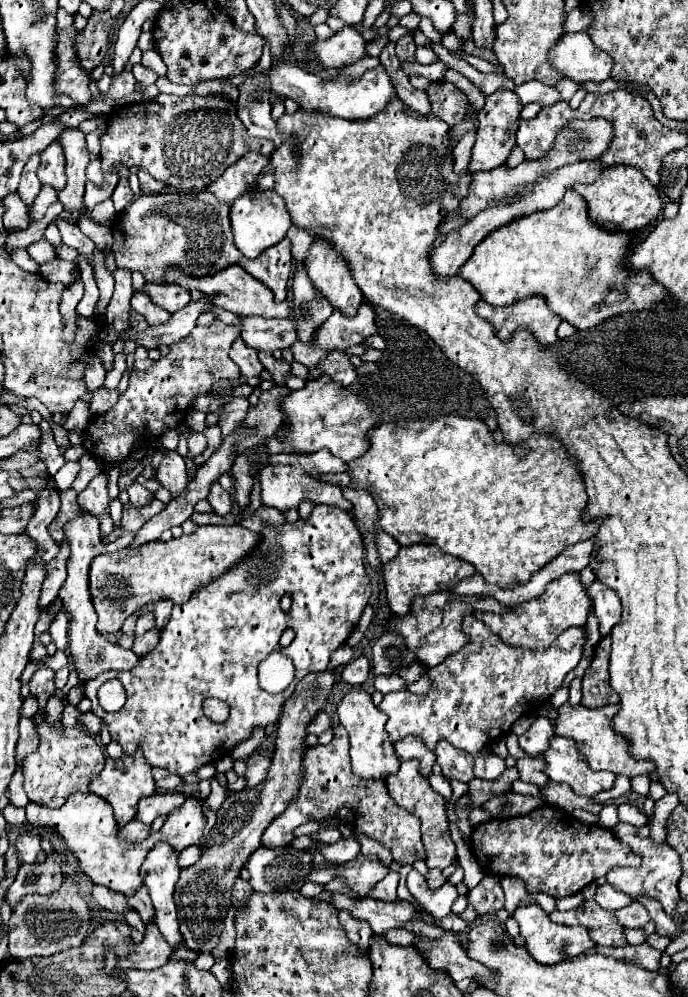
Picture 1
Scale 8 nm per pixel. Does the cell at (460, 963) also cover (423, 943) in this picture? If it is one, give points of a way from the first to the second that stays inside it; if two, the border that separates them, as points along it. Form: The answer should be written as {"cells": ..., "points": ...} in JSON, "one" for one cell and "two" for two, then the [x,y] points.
{"cells":"one","points":[[445,944]]}

